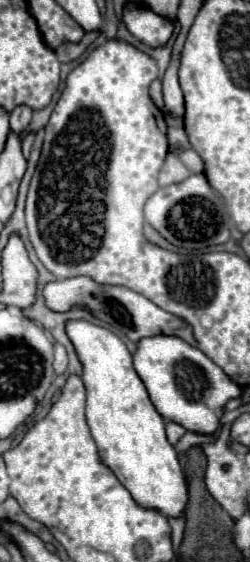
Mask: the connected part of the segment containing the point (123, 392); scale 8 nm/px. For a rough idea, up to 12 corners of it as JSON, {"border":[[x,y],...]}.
{"border":[[66,320],[102,462],[138,504],[188,488],[126,344]]}

